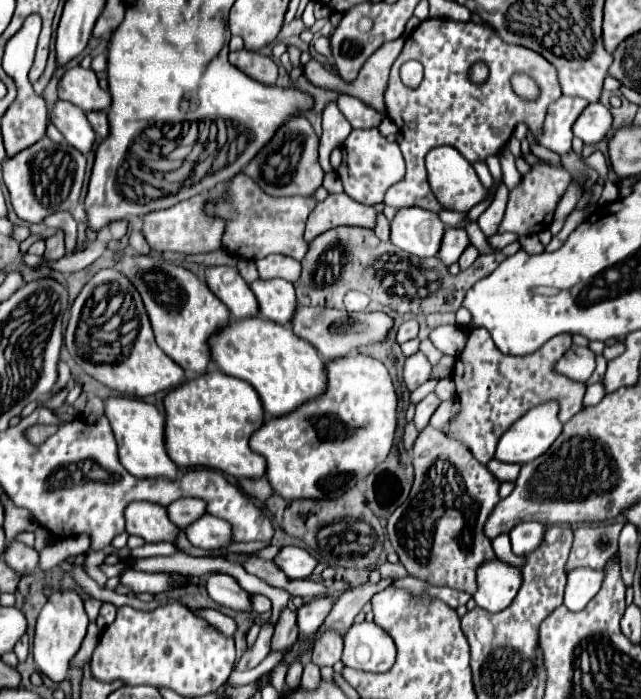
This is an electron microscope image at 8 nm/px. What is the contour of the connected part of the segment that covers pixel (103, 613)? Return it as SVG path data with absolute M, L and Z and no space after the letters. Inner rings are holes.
M102 603L102 607L100 607L100 615L98 615L98 627L100 629L104 629L106 625L110 625L112 621L114 621L114 617L116 617L116 605L114 603Z

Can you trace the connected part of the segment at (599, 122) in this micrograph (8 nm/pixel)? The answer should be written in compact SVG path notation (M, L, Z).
M590 103L582 111L582 117L578 117L578 121L574 123L574 135L582 139L584 145L600 143L610 129L612 129L612 113L602 103Z

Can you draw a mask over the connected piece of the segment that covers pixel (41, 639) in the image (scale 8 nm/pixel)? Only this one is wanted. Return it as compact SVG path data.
M56 591L48 597L48 603L42 607L36 623L34 637L34 661L38 669L48 675L52 681L66 679L68 661L78 651L88 627L88 615L84 611L84 599L78 591Z

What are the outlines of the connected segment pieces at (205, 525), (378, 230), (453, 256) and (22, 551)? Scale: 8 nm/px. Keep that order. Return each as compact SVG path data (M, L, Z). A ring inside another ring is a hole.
M206 513L194 521L194 525L188 525L186 537L198 549L216 551L232 543L232 525L220 517Z
M378 213L378 219L376 219L376 227L374 227L374 233L380 237L380 239L386 239L388 241L388 233L390 233L390 223L386 219L384 213Z
M448 227L448 229L444 231L438 257L444 261L444 265L450 267L454 261L458 261L458 257L462 255L462 251L466 249L468 243L470 243L470 241L468 241L468 235L466 235L464 229Z
M8 543L6 553L4 553L4 561L16 571L16 573L26 573L26 571L34 571L38 567L38 551L34 547L28 547L24 543Z

